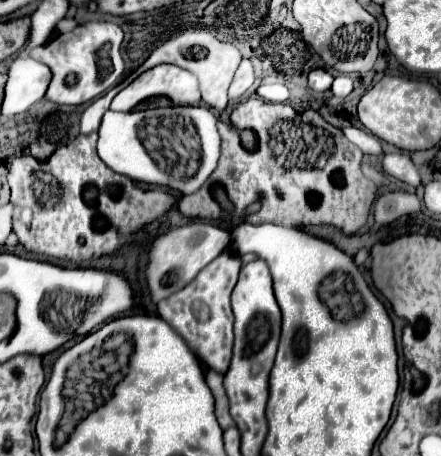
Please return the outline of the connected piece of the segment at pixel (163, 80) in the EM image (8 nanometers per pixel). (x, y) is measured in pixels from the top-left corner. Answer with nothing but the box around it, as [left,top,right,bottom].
[110,65,200,111]

